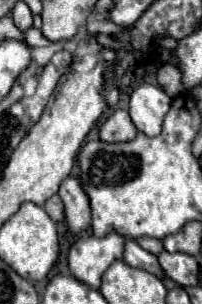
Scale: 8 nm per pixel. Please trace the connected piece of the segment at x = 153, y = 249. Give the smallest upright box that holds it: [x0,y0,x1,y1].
[135,236,163,254]

